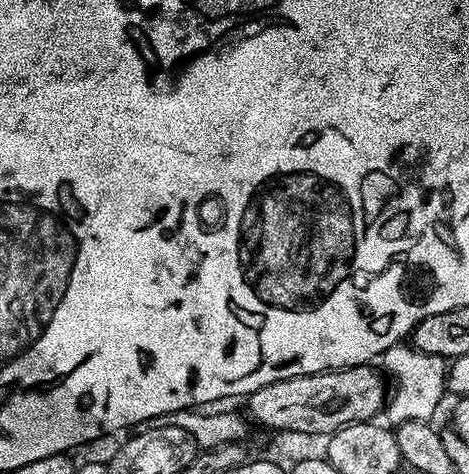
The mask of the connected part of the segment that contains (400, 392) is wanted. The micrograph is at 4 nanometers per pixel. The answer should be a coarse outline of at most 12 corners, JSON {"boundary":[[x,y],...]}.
{"boundary":[[398,343],[382,353],[397,381],[386,422],[430,422],[447,391],[446,358]]}

